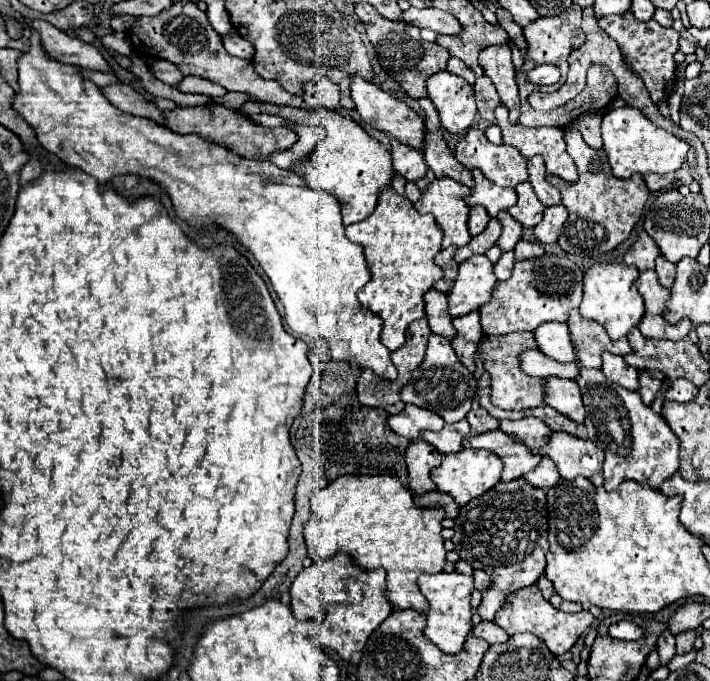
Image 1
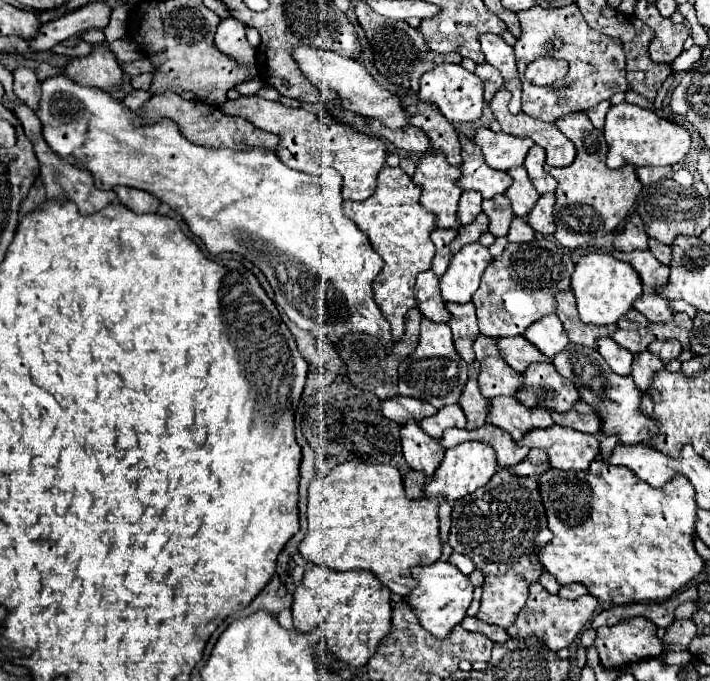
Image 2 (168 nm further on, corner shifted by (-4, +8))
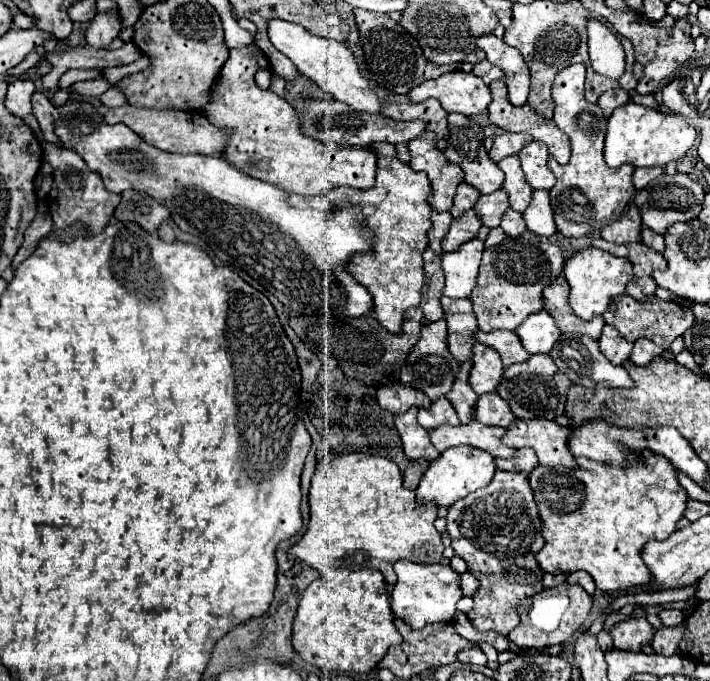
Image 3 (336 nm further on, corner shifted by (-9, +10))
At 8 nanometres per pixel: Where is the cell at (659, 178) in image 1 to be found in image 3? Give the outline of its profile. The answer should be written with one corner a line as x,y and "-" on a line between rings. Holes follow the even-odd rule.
658,166
658,168
636,168
636,172
634,172
634,176
632,176
632,182
634,182
634,186
640,190
640,188
644,188
650,180
654,180
656,176
660,176
660,174
664,174
664,172
666,172
664,166

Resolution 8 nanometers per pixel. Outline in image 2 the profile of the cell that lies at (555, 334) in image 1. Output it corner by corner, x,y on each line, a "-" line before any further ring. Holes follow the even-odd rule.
547,314
541,320
533,322
523,332
523,336
547,358
553,358
555,354
559,354
559,350
563,350
569,344
569,338
567,338
557,314

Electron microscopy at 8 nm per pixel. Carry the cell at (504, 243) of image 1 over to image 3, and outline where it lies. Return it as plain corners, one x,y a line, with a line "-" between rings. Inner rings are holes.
496,190
492,194
480,196
474,206
478,216
482,218
482,224
488,228
500,226
500,220
508,208
510,208
510,200
508,200
508,192
504,190

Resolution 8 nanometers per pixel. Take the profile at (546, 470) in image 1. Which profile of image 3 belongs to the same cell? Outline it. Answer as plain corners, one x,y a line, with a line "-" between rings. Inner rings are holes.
520,448
516,450
516,454
508,460
496,460
496,468
498,470
508,470
508,472
526,472
530,474
532,468
538,466
536,460
536,452
532,452
532,448

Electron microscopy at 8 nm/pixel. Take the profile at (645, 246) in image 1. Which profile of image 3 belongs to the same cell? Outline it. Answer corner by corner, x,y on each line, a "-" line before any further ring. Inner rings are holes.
630,204
628,212
622,214
620,220
608,224
602,228
602,238
614,244
626,244
626,242
640,242
640,228
642,228
642,220
640,220
640,210

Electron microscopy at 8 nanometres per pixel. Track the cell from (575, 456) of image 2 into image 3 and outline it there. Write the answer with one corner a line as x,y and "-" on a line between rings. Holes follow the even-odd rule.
516,420
504,436
504,444
510,448
530,446
536,450
540,464
576,468
576,458
568,452
570,428
558,426
554,420

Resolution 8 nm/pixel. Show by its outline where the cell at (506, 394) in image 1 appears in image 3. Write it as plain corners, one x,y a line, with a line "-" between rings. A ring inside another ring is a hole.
476,344
472,364
474,364
470,372
472,390
480,396
496,392
504,374
504,364
500,360
500,354
494,348
484,348
484,344

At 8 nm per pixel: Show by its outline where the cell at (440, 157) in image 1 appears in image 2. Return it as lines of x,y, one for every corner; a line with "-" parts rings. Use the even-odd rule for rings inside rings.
419,102
419,104
407,106
405,112
409,114
409,120
407,120
409,126
421,128
429,136
433,152
443,152
449,164
459,166
459,162
461,162
461,144
459,144
457,130
439,112
439,108
435,104

